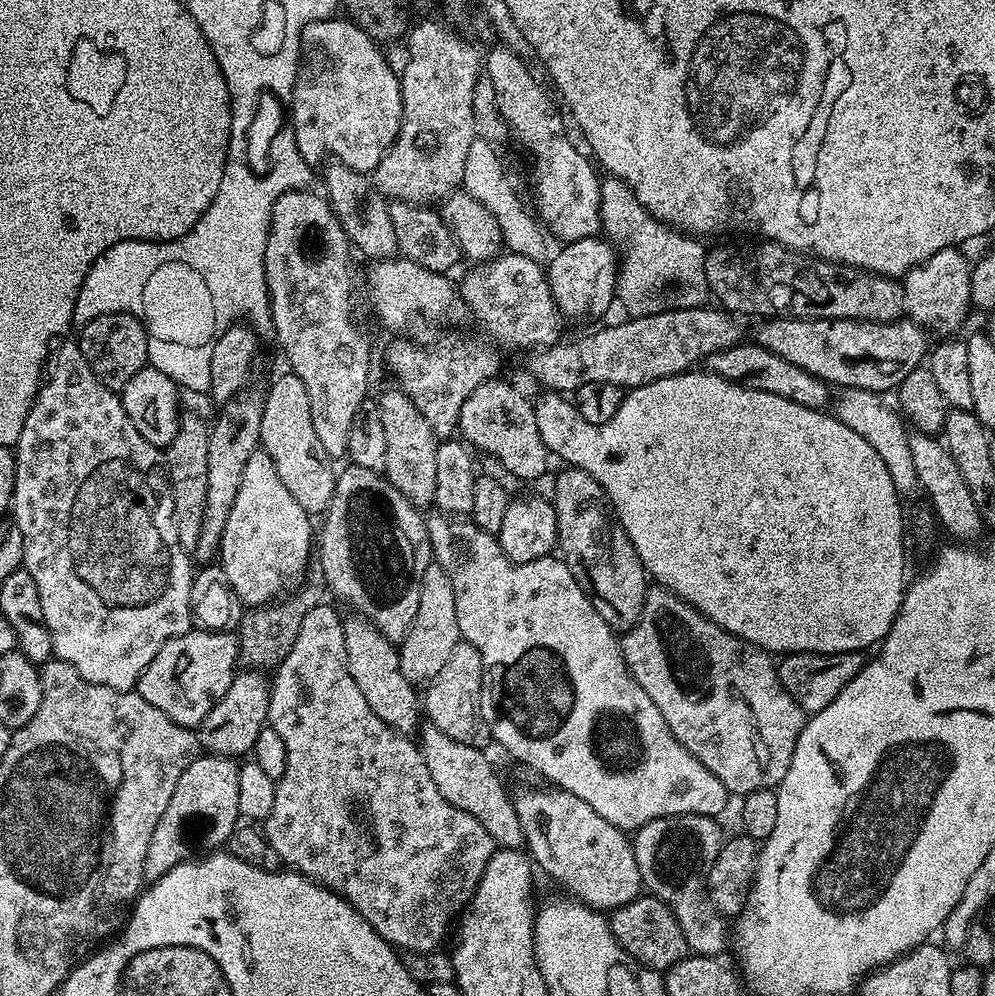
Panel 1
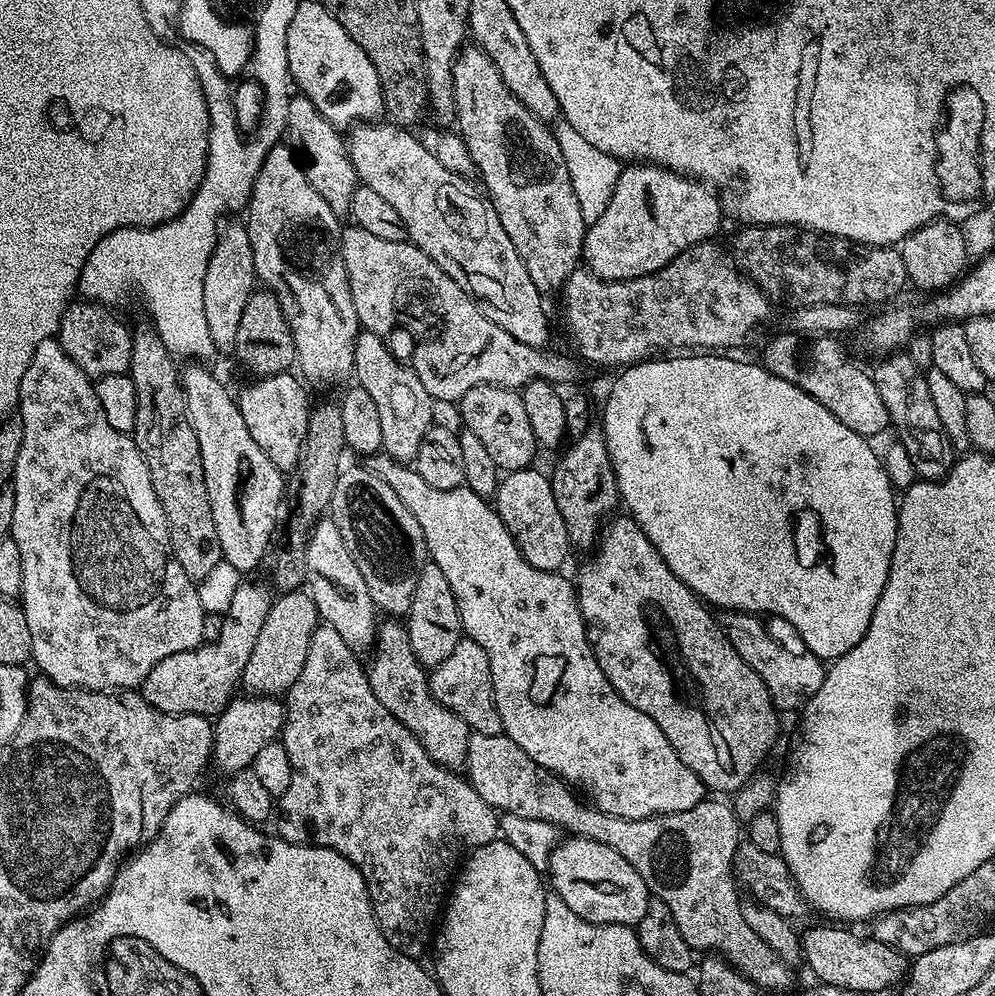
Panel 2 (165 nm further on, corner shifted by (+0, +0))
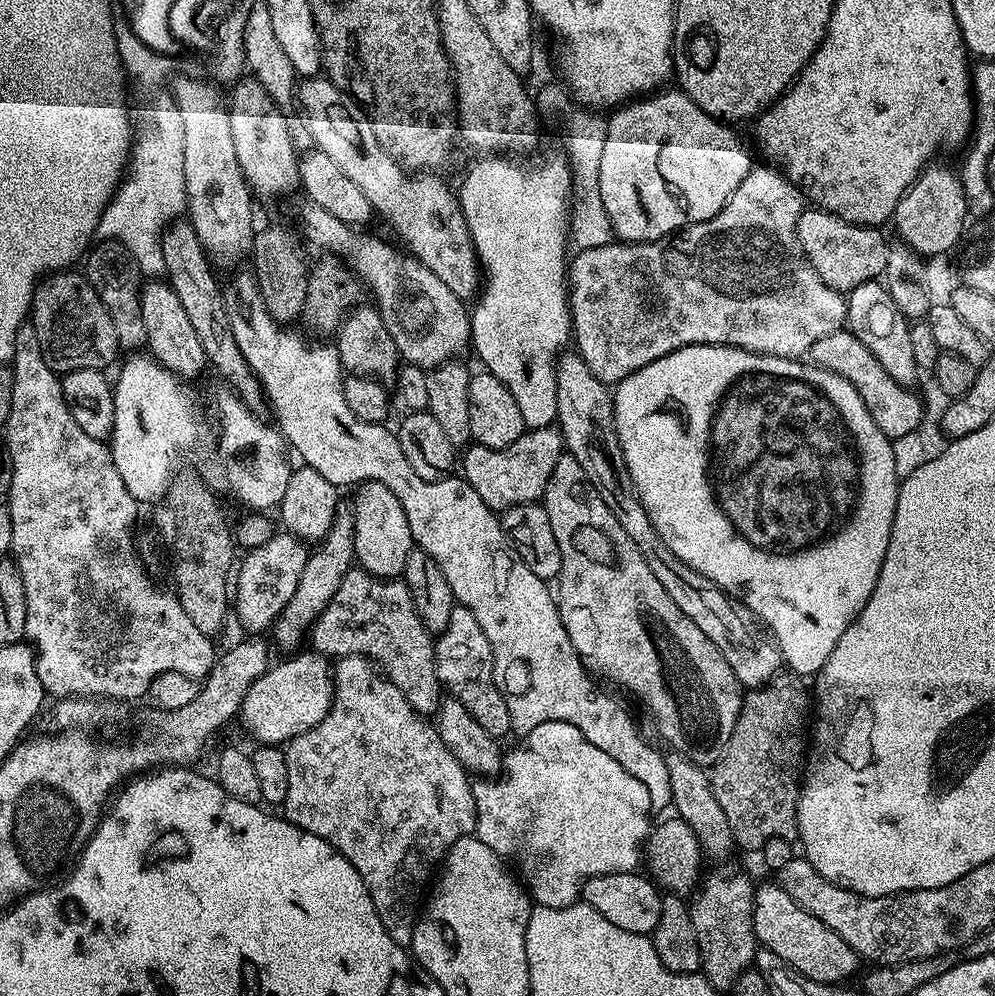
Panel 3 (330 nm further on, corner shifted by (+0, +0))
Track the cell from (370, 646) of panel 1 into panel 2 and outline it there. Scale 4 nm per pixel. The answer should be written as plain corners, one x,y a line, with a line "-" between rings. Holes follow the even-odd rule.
330,518
317,520
308,539
306,591
312,597
321,621
334,626
352,652
364,654
375,645
378,609
370,598
370,590
366,590
366,578
362,578
358,562
354,562
350,550
346,550
346,542
342,542
342,534

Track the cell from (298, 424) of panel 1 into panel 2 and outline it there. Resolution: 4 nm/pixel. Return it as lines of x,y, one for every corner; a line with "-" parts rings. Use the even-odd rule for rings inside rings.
291,371
256,378
251,382
253,384
249,388
238,392
242,422
246,422
250,438
254,438
258,446
262,446
266,458
270,458
270,462
274,462
274,466
281,472
291,473
300,460
306,442
310,411
307,392
309,389
302,383
301,377

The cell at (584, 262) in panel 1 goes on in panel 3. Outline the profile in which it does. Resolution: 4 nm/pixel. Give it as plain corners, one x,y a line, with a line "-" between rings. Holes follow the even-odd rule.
660,90
655,94
633,99
623,106
617,107
606,120
608,129
606,130
606,146
602,146
602,167
598,169
598,190
602,190
602,202
606,206
606,214
610,214
613,233
621,241
629,244
651,244
654,240
662,240
679,233
681,228
686,228
689,224
697,224
703,220
714,218
714,214
718,214
718,210
722,210
722,206
726,206
726,202
734,194
734,190
738,190
738,186
748,177
748,173
754,167
754,161
752,161
751,154
748,153
747,146
728,129
731,127
727,123
715,120
713,116
707,116
684,92
668,91

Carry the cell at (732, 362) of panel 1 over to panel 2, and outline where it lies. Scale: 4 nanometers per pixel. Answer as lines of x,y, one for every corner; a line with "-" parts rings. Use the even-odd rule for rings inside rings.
781,332
781,336
774,337
764,348
762,366
767,372
786,378
798,390
810,394
810,398
822,402
842,426
850,426
859,436
873,438
879,432
889,431
890,417
882,394
878,394
878,386
865,369
863,372
848,357
835,335
801,336
799,332

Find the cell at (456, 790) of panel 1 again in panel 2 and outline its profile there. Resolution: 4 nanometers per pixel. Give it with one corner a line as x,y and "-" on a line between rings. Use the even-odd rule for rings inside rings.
384,618
379,621
376,642
370,652
371,656
372,661
369,664
367,661
366,671
370,690
374,690
374,698
378,698
378,702
382,702
382,706
386,706
386,710
390,710
390,714
394,714
394,718
398,718
398,722
402,722
402,726
406,726
406,730
410,730
410,734
414,734
418,738
422,750
426,750
426,754
430,754
430,758
435,764
449,770
463,769
470,735
469,726
466,722
462,722
462,718
458,718
458,714
454,714
454,710
446,710
446,706
442,706
442,702
438,702
434,698
428,685
428,672
424,665
418,662
418,658
410,646
410,634
407,627
399,619

